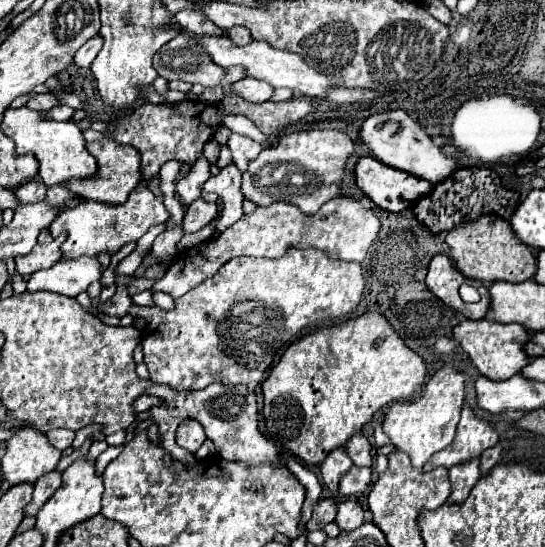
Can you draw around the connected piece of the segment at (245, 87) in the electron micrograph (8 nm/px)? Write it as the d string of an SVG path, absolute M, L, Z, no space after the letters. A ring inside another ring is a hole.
M242 78L240 82L230 86L230 92L234 92L236 96L242 96L248 102L262 104L262 102L270 100L274 88L262 80L256 80L256 78Z

